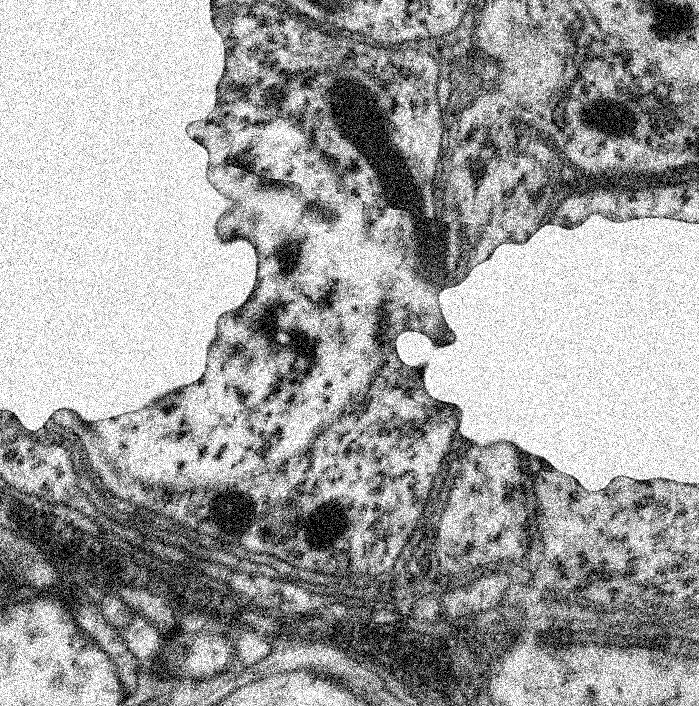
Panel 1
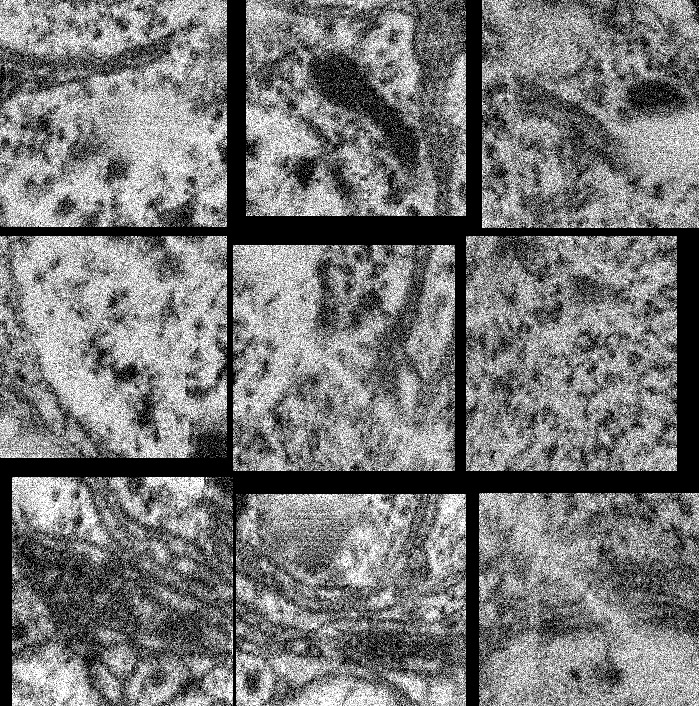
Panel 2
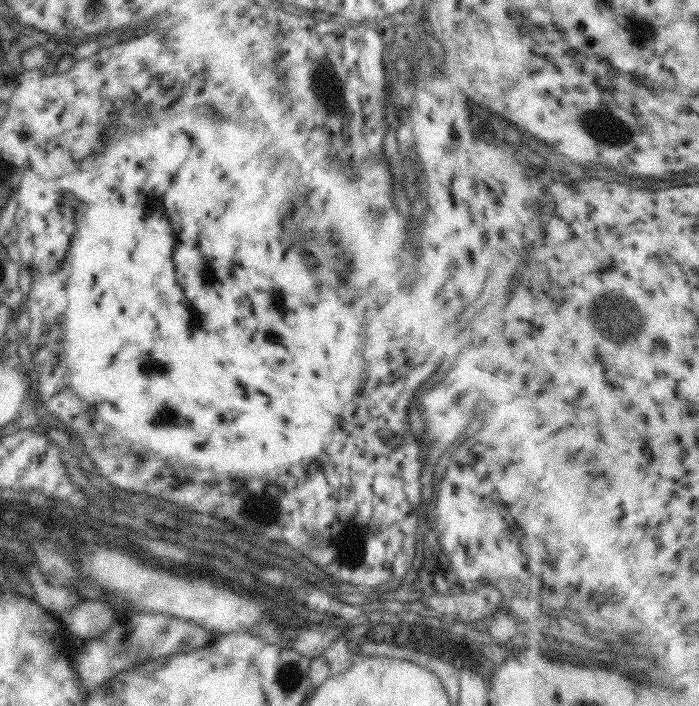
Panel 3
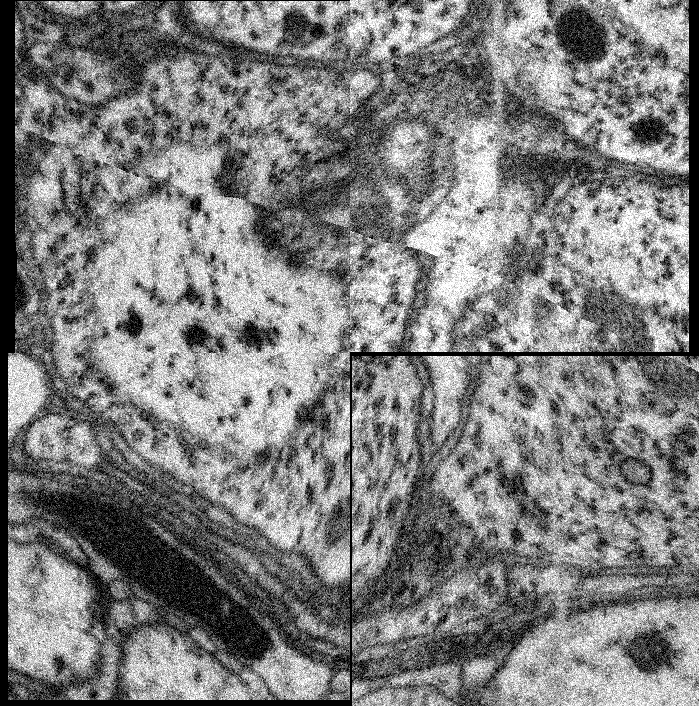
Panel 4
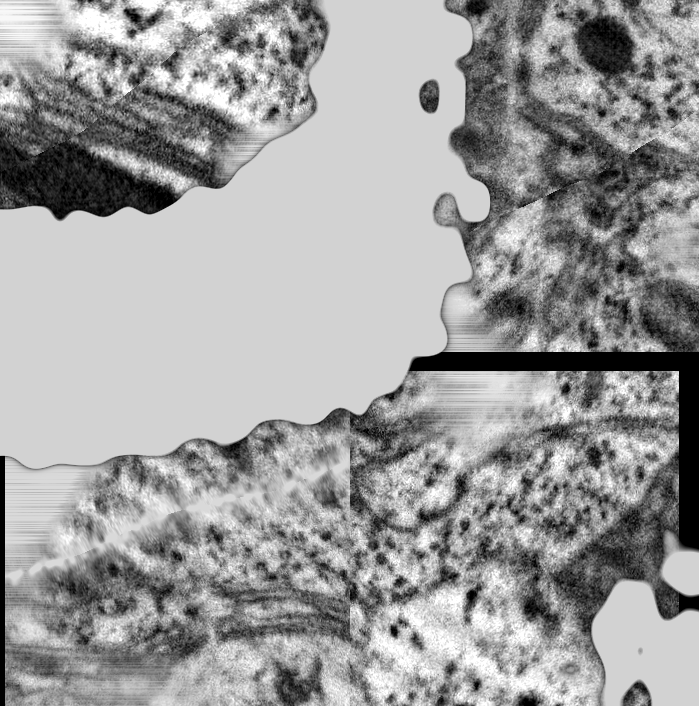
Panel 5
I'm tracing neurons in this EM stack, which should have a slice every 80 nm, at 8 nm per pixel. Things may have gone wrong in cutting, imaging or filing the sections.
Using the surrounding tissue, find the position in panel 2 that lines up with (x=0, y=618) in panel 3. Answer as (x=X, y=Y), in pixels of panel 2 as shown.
(x=30, y=660)

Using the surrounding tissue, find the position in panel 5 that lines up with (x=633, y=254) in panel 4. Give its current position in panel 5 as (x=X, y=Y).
(x=693, y=245)

